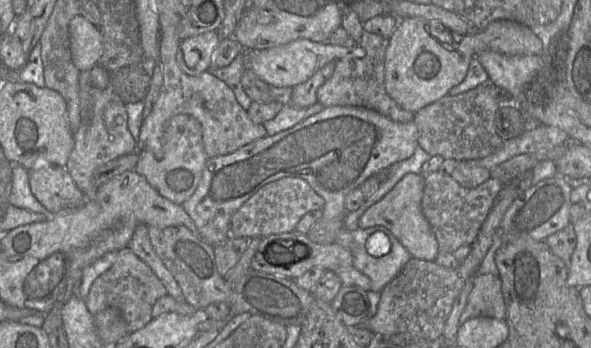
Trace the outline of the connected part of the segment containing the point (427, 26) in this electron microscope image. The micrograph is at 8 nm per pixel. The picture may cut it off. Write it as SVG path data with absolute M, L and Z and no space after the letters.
M399 18L386 50L386 91L403 109L416 113L447 95L465 78L470 60L486 50L506 55L541 54L542 43L531 28L513 20L496 20L482 30L457 36L436 20Z

